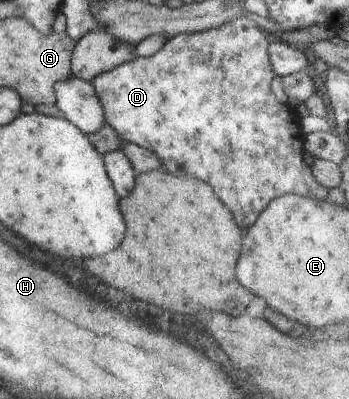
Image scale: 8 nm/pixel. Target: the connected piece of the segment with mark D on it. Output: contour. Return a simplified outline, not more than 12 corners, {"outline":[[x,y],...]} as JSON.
{"outline":[[252,19],[91,80],[105,122],[250,228],[328,189]]}

